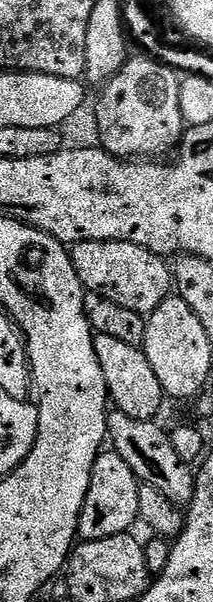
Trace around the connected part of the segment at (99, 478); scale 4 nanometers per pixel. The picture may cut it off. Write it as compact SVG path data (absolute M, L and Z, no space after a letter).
M107 449L100 453L93 465L89 493L81 509L78 538L86 541L128 534L132 530L131 526L138 521L139 515L141 519L139 490L141 490L141 484L133 473L133 469L129 469L129 465L121 461L121 457L114 449Z

